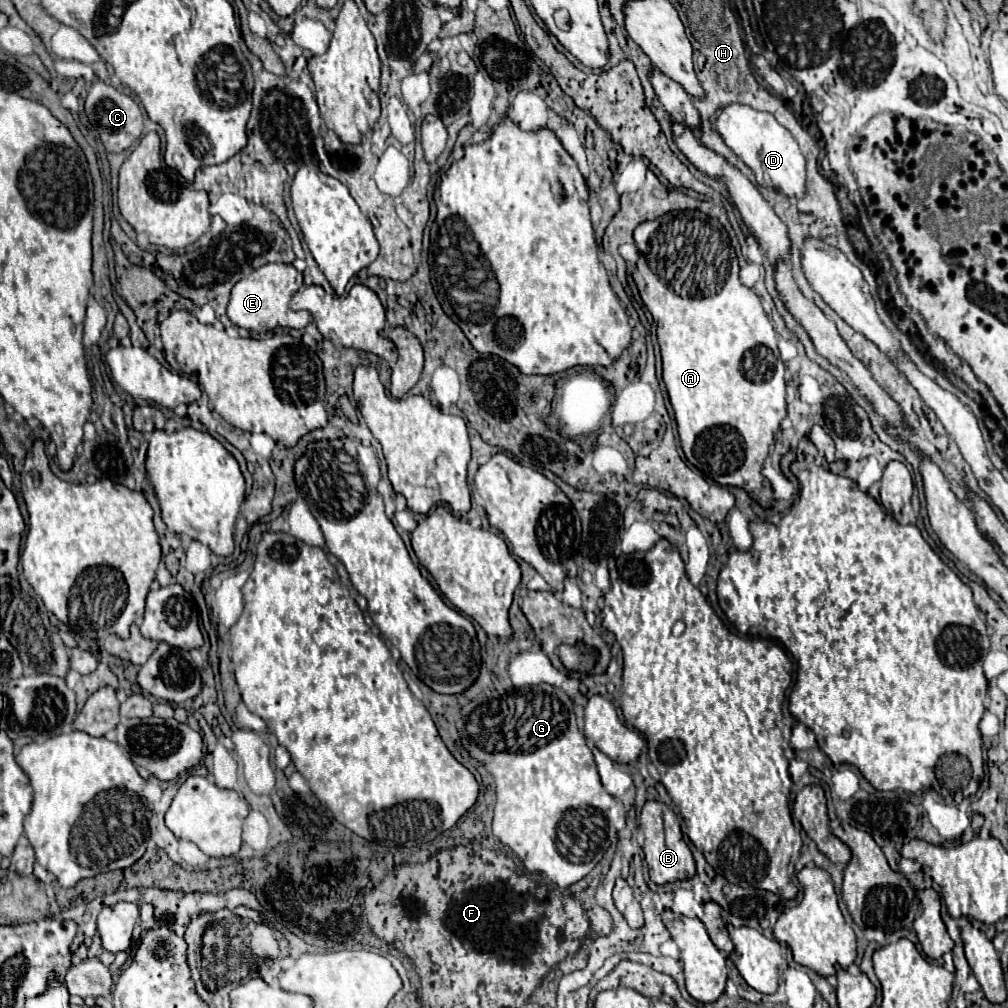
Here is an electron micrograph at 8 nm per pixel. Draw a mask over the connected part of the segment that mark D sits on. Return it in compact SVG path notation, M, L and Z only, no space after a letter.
M730 104L716 112L714 126L722 134L724 142L734 150L734 154L740 156L746 166L750 166L760 186L772 188L790 198L804 198L804 194L808 192L806 160L792 134L782 124L778 124L772 114L758 112L742 104Z

